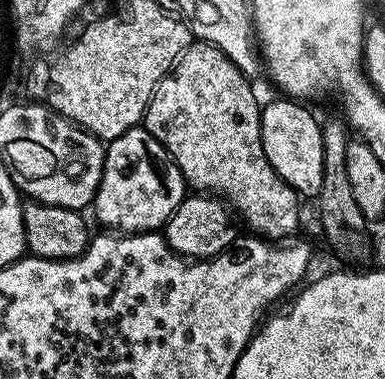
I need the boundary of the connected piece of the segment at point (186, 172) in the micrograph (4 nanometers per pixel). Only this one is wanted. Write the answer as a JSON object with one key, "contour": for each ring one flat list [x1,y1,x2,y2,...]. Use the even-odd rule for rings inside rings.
{"contour":[[191,43,178,57,178,60,174,62,173,69,171,69,170,72,163,77,161,83,154,88,154,94,150,100,150,105,146,108,144,128,165,147,166,152,170,154,170,158,176,163,176,167,182,173,182,177,186,180,187,186,189,186,191,190,201,191,203,194,213,195,221,199,237,214,240,221,240,216,242,216,242,221,250,228,247,230,249,230,251,234,257,235,267,241,278,243,283,239,293,238,295,234,297,234,294,232,298,229,298,201,300,202,300,195,296,190,288,187,286,183,278,178,276,173,272,171,272,167,264,155,262,140,260,139,260,115,262,111,260,108,260,101,254,98,254,89,250,85,253,84,243,76,242,72,240,72,219,49,205,43]]}

